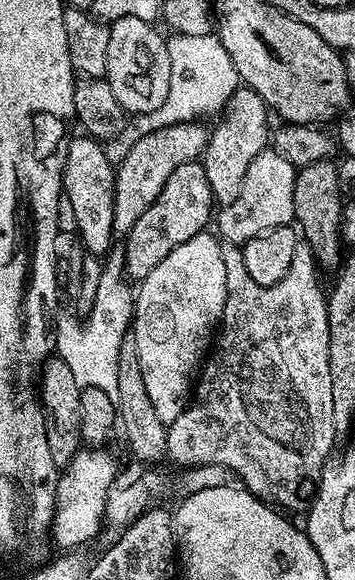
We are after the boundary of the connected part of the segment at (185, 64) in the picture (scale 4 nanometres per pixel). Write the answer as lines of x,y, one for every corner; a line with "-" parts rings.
213,33
204,36
174,34
166,38
166,47
168,60
172,64
168,96
156,112
143,114
137,119
142,132
160,130
181,122
206,120
209,114
217,115
225,109
227,100
240,86
238,73
228,52

